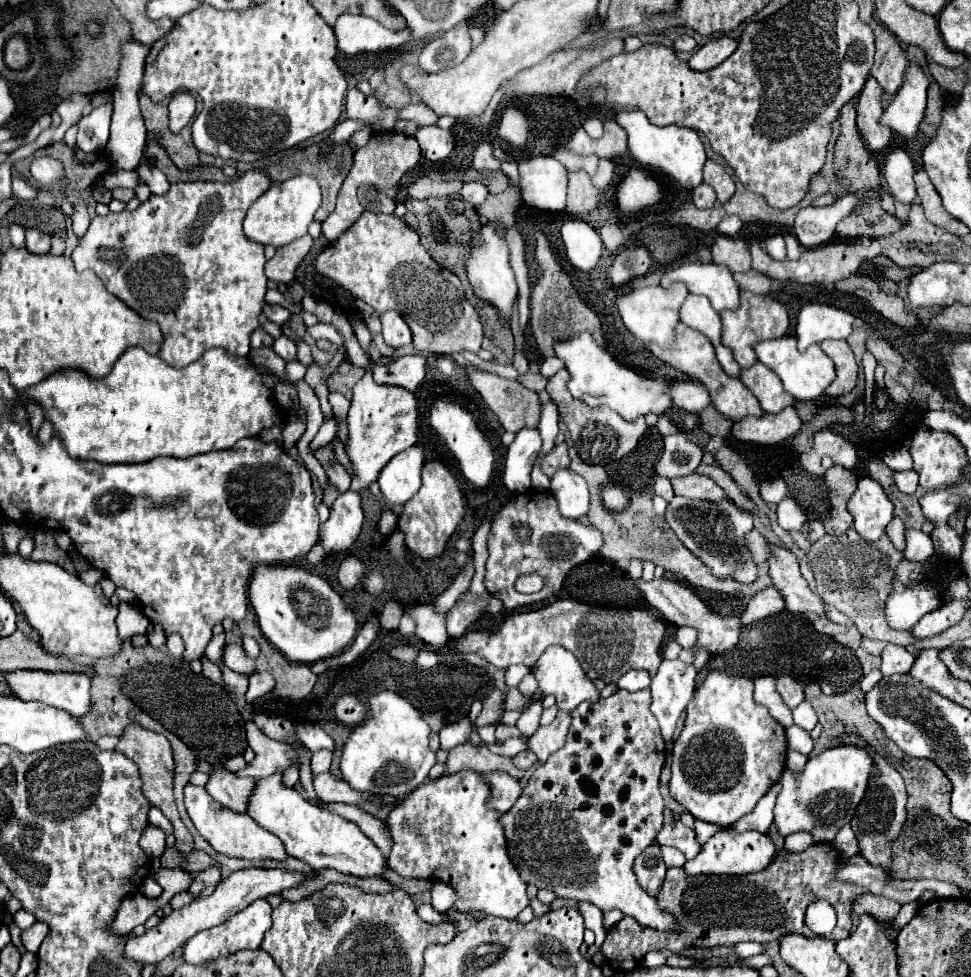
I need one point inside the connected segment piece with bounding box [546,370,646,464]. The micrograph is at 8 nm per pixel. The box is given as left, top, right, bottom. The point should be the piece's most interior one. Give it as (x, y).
(599, 434)

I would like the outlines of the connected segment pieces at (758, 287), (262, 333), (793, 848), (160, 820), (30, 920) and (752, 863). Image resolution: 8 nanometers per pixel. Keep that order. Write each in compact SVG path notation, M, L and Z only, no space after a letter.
M750 270L744 274L734 274L734 278L742 290L750 290L754 294L764 294L764 296L772 292L772 280L756 270Z
M260 326L260 328L256 328L254 332L252 332L252 336L250 336L250 346L252 348L264 348L264 346L272 346L272 338L270 338L270 334L266 334L266 330Z
M798 832L784 840L784 852L804 852L810 844L812 844L812 836L808 832Z
M152 808L150 810L150 814L148 814L148 822L152 824L152 826L156 826L156 828L160 828L166 836L168 834L172 834L174 832L174 828L172 828L172 824L168 822L168 818L158 810L158 808Z
M21 909L13 916L14 922L22 929L28 929L36 921L35 917L26 912L24 909Z
M748 830L748 832L742 832L742 834L726 834L726 832L720 832L716 834L712 840L708 840L702 848L702 852L688 860L684 864L684 872L688 878L692 876L746 876L746 874L754 874L754 872L762 872L774 858L774 844L772 840L766 836L766 834L760 834L756 830Z

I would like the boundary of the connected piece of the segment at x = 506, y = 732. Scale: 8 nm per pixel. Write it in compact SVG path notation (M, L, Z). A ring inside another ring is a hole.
M502 722L496 724L496 740L498 740L498 742L504 742L504 740L508 740L508 738L512 738L512 736L520 736L520 732L518 732L516 726L506 726L506 724L502 724Z

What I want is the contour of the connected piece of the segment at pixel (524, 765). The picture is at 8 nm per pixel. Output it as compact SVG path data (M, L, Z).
M520 752L520 754L516 754L514 758L512 758L512 762L514 762L514 766L518 768L518 770L528 770L534 762L536 762L536 756L532 756L530 752Z

